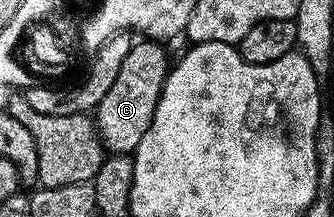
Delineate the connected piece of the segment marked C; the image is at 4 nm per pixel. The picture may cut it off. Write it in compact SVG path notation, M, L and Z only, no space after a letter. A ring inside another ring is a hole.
M160 40L133 41L129 55L122 62L122 72L118 72L118 80L114 80L110 92L106 92L106 96L102 96L102 100L96 105L94 121L105 151L131 155L138 148L138 144L142 144L142 136L146 136L146 128L150 128L150 122L154 120L154 110L158 108L164 82L168 79L170 61L168 62L168 54L164 51L164 46L165 43Z

